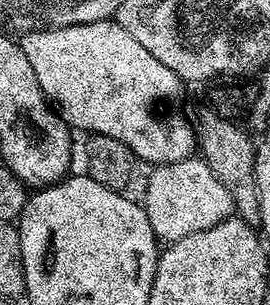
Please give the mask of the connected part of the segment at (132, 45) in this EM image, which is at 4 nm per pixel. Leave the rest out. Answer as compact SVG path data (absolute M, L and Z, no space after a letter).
M115 19L27 30L19 43L44 96L69 128L118 139L149 165L193 156L196 133L183 113L184 82Z

